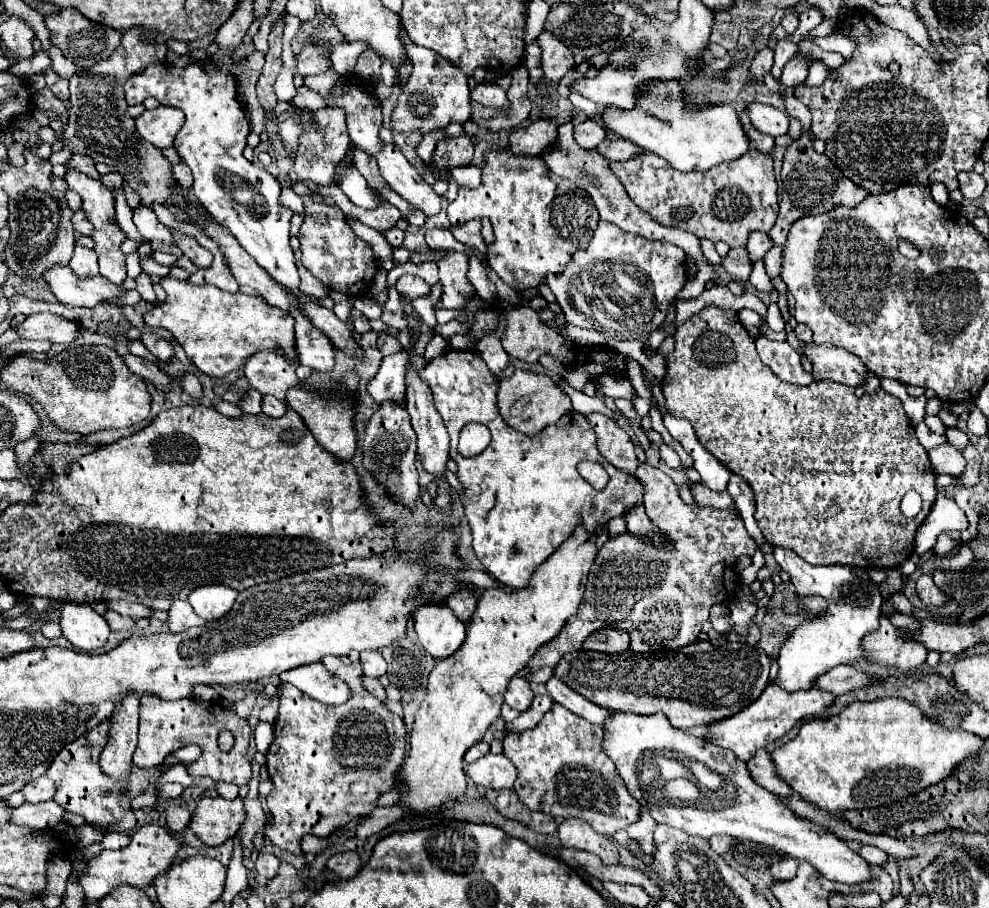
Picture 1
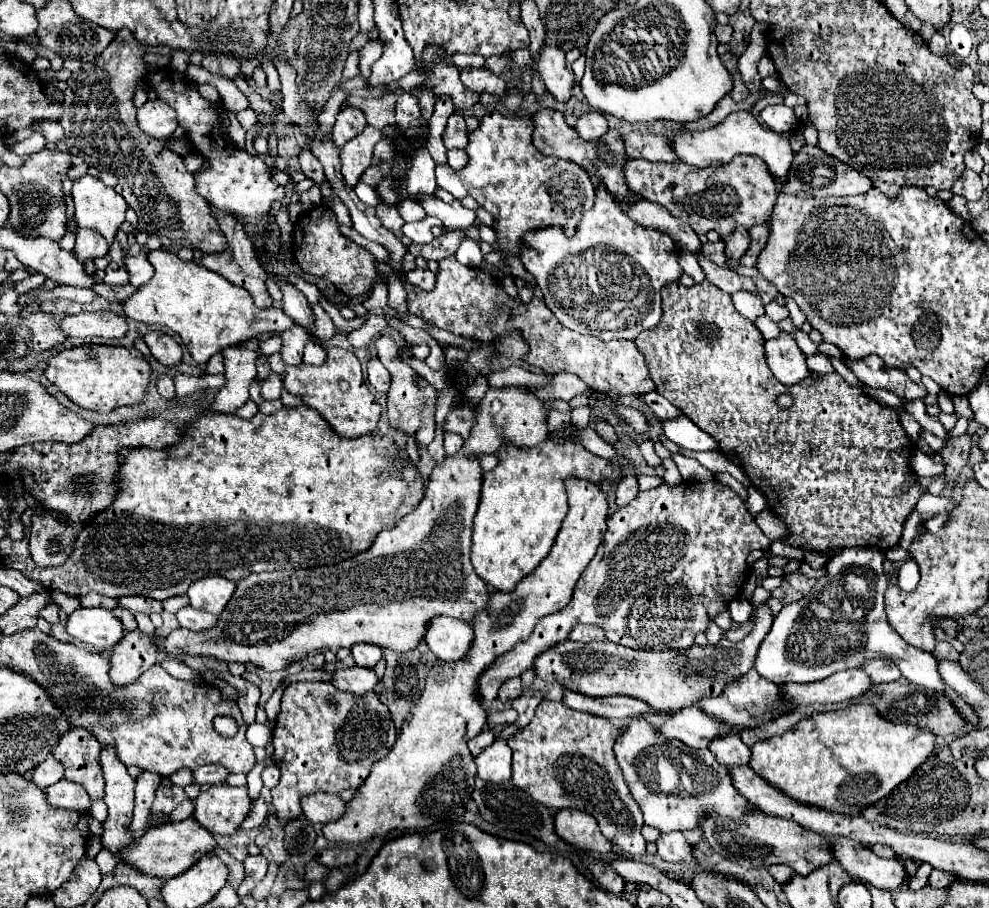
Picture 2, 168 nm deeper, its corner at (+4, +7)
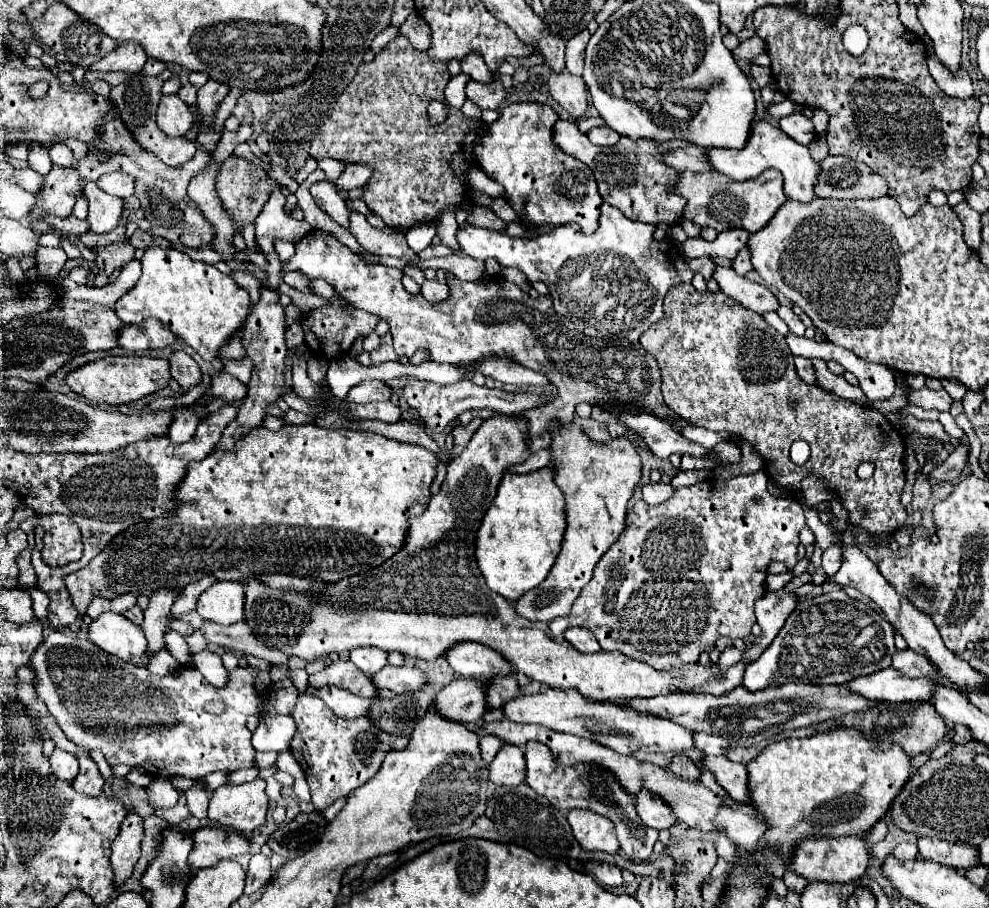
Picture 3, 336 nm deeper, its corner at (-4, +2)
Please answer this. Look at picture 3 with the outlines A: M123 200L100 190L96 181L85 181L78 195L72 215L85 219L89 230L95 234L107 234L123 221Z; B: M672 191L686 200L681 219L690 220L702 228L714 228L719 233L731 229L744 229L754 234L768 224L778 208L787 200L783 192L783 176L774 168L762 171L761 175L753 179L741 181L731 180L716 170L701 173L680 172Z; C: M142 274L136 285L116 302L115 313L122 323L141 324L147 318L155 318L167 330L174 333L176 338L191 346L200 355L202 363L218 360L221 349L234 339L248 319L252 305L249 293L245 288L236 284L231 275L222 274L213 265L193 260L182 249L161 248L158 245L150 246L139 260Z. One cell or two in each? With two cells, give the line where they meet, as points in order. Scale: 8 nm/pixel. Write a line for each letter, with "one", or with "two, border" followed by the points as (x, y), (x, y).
A: two, border (83, 190), (83, 194), (88, 202), (85, 218)
B: one
C: one

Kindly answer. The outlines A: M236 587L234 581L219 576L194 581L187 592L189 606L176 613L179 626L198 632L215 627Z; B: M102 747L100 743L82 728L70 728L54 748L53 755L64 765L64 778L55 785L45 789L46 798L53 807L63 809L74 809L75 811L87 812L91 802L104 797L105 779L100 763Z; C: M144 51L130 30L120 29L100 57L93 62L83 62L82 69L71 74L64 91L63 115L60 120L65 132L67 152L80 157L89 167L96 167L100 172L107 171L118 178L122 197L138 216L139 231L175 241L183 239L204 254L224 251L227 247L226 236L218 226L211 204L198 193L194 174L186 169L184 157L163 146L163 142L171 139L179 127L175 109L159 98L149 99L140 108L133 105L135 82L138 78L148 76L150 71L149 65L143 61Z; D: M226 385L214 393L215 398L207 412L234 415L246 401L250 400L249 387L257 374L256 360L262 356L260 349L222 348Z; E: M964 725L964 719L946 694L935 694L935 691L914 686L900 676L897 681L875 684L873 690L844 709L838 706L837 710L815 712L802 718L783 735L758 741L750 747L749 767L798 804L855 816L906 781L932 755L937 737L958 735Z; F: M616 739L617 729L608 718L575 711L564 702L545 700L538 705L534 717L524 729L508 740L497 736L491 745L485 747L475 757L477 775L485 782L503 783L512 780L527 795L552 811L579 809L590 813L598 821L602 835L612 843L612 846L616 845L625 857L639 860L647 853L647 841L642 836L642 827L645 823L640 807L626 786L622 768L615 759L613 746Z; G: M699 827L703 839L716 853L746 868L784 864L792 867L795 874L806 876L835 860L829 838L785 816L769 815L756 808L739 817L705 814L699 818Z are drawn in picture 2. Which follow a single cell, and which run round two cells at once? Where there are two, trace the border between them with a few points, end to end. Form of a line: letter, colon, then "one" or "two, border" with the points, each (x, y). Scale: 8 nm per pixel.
A: two, border (188, 606), (204, 610), (219, 615)
B: two, border (64, 778), (79, 783), (91, 801)
C: two, border (137, 108), (136, 117), (138, 125), (148, 134), (162, 142)
D: one
E: two, border (856, 701), (871, 704), (886, 720), (905, 722), (908, 725), (914, 725), (937, 736)
F: two, border (507, 740), (507, 745), (512, 754), (510, 761), (512, 769), (511, 779)
G: one

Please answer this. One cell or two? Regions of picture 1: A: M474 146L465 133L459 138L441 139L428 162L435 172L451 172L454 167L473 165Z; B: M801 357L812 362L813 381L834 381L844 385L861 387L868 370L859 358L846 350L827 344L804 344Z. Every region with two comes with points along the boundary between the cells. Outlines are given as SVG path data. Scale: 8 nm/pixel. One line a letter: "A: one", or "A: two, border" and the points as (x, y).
A: one
B: one

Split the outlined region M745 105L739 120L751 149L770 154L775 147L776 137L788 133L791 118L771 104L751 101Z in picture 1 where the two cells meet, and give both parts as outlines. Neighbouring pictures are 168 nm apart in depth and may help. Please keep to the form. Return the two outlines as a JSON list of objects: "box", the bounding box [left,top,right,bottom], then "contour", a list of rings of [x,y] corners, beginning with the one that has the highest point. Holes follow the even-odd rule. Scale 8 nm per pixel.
[{"box":[745,101,791,139],"contour":[[[751,101],[745,105],[747,117],[750,117],[750,123],[756,130],[769,134],[774,139],[788,133],[791,118],[786,113],[763,102]]]},{"box":[739,111,775,154],"contour":[[[746,111],[739,114],[740,124],[748,138],[751,149],[759,150],[764,154],[770,154],[775,147],[775,139],[769,134],[764,134],[756,130],[750,123],[750,117],[747,117]]]}]

